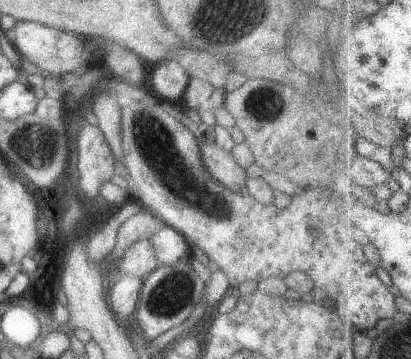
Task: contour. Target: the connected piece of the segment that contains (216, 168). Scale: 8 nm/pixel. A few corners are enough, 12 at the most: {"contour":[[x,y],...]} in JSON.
{"contour":[[215,143],[199,148],[203,167],[233,193],[248,195],[245,170]]}

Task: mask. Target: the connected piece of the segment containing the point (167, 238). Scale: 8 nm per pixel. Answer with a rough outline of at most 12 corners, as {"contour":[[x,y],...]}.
{"contour":[[164,224],[149,240],[160,265],[186,257],[187,242]]}

